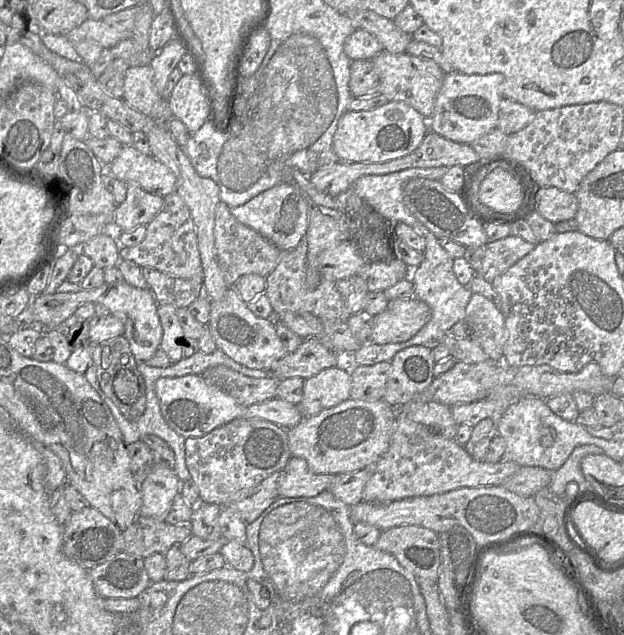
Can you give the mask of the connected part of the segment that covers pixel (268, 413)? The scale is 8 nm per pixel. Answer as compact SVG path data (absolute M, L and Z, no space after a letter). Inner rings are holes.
M278 397L246 407L243 418L266 420L284 429L291 429L303 420L295 405Z

